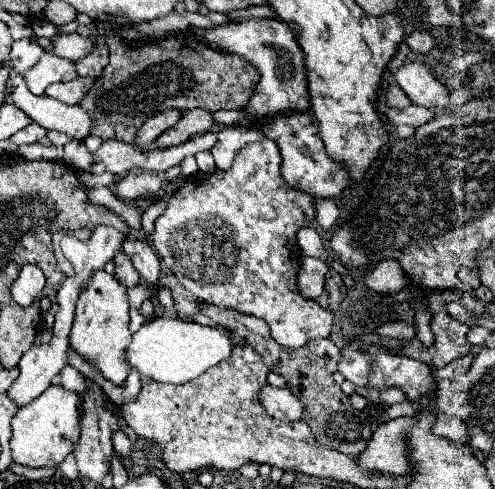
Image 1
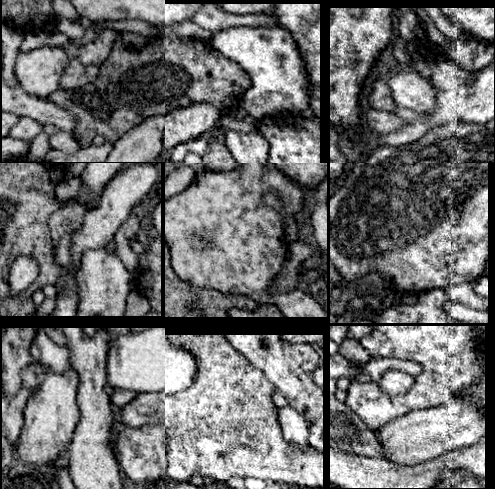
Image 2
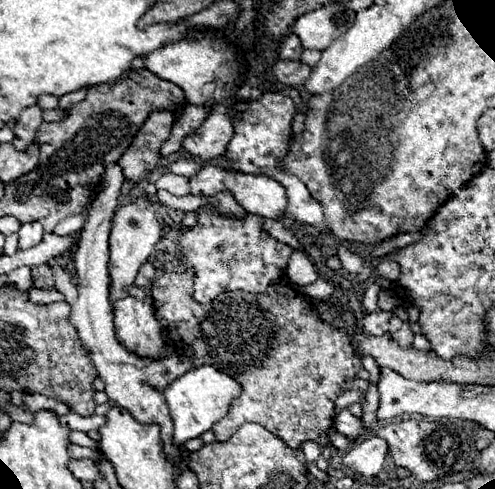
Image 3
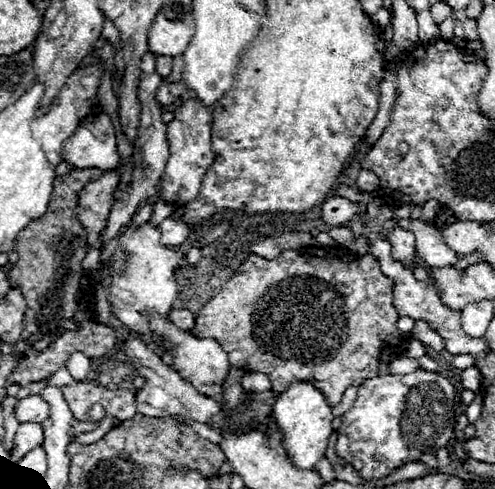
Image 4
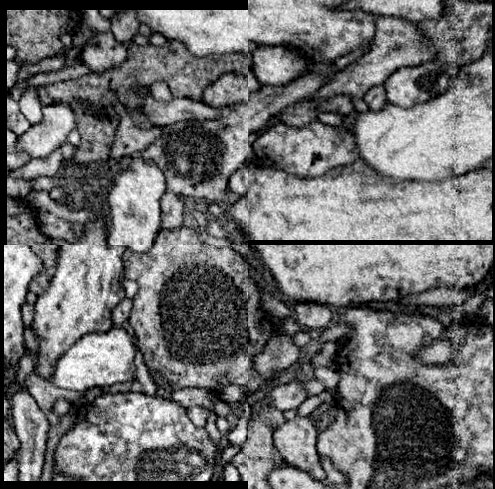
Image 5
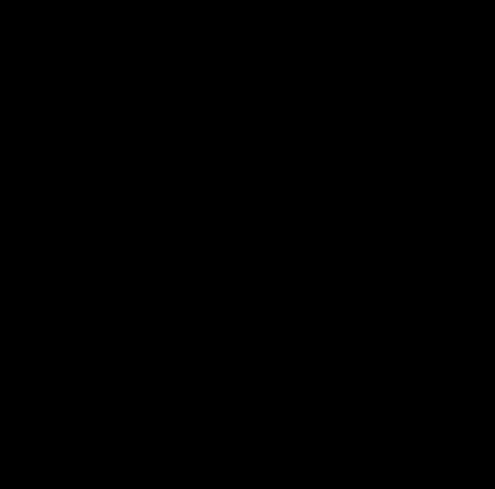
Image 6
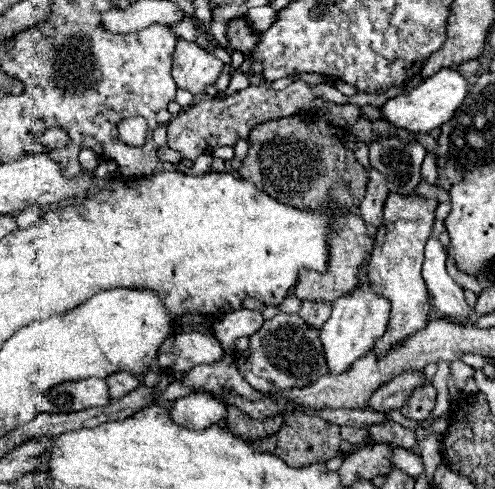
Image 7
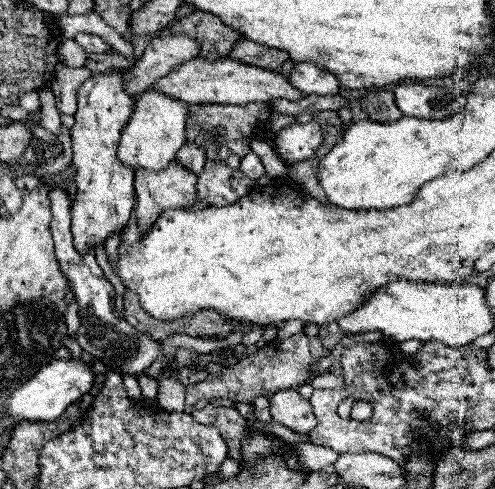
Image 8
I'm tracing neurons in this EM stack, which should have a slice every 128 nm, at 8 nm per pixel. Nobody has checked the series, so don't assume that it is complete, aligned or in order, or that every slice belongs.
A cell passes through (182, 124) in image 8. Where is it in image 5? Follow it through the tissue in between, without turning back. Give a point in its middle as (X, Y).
(135, 199)

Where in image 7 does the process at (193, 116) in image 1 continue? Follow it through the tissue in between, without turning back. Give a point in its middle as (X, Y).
(241, 424)

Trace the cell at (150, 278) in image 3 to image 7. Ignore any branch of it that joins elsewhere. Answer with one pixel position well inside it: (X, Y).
(315, 313)

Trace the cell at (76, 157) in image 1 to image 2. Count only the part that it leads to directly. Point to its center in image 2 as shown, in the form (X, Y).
(62, 141)

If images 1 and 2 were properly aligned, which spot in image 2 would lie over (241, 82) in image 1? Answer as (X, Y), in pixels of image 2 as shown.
(230, 86)

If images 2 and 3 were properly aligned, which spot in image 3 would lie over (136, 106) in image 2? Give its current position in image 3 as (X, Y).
(85, 174)

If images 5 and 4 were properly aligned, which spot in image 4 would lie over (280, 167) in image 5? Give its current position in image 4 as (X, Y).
(196, 182)

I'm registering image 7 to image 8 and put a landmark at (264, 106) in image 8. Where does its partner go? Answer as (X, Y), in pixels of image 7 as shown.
(234, 383)

